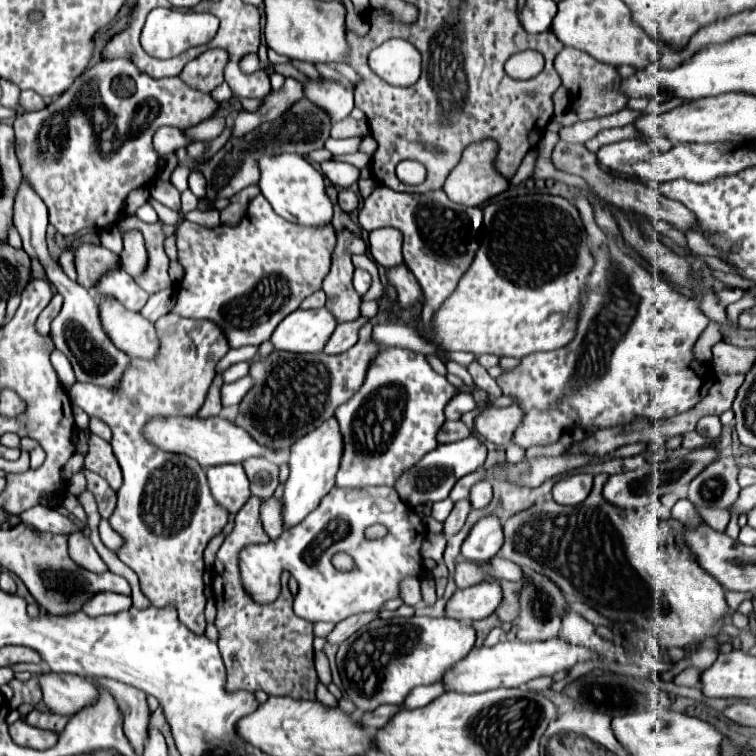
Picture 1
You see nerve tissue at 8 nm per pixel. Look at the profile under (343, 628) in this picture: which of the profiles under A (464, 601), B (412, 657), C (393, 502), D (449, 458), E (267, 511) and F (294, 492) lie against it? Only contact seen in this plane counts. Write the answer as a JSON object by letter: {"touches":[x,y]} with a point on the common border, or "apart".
{"A":"apart","B":{"touches":[357,630]},"C":{"touches":[357,613]},"D":"apart","E":"apart","F":"apart"}

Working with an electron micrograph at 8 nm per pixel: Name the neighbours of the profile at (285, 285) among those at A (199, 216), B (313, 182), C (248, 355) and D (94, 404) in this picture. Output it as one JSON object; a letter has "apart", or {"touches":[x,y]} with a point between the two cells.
{"A":{"touches":[202,225]},"B":{"touches":[288,219]},"C":{"touches":[245,345]},"D":{"touches":[209,321]}}

